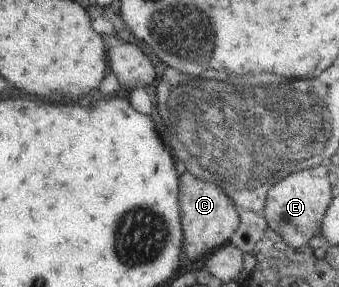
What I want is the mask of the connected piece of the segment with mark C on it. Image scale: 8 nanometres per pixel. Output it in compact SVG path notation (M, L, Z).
M183 172L179 176L177 201L180 228L184 236L181 240L184 245L181 250L181 256L188 263L203 260L210 252L229 242L232 233L239 225L238 210L225 195L225 192L218 185L198 180L189 172Z

